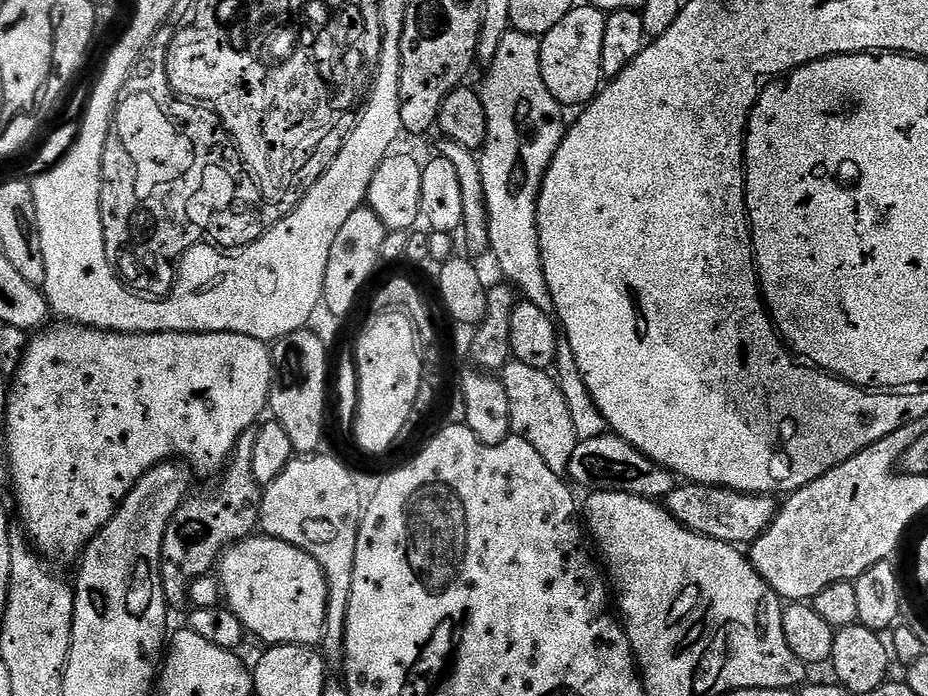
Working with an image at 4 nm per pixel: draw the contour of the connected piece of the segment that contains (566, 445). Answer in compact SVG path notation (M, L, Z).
M517 360L508 362L500 373L500 379L510 401L513 431L530 442L555 473L563 475L568 469L579 440L566 407L566 400L562 397L555 379L547 371L526 366Z

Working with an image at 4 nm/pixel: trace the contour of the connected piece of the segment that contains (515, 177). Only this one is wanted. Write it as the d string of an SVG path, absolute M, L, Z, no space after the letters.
M509 30L494 54L494 62L487 65L488 77L479 89L486 106L488 137L479 153L482 186L486 190L490 256L496 259L505 281L523 299L538 310L556 315L554 298L544 277L544 263L540 253L540 227L536 204L540 187L560 143L564 141L565 109L542 82L540 40L530 34Z

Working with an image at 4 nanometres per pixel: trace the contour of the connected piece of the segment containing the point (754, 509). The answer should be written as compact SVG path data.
M684 482L667 496L666 507L684 528L727 544L748 546L772 525L778 511L777 501L772 500L775 499L768 494L750 496L747 492L731 492L729 488L710 488Z

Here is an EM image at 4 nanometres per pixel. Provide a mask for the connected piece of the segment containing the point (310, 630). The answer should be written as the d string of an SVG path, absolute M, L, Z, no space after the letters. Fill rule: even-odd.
M253 534L220 557L218 579L226 606L240 619L245 633L253 632L265 640L265 645L301 644L310 648L324 637L324 624L330 618L330 589L310 554L273 536Z

